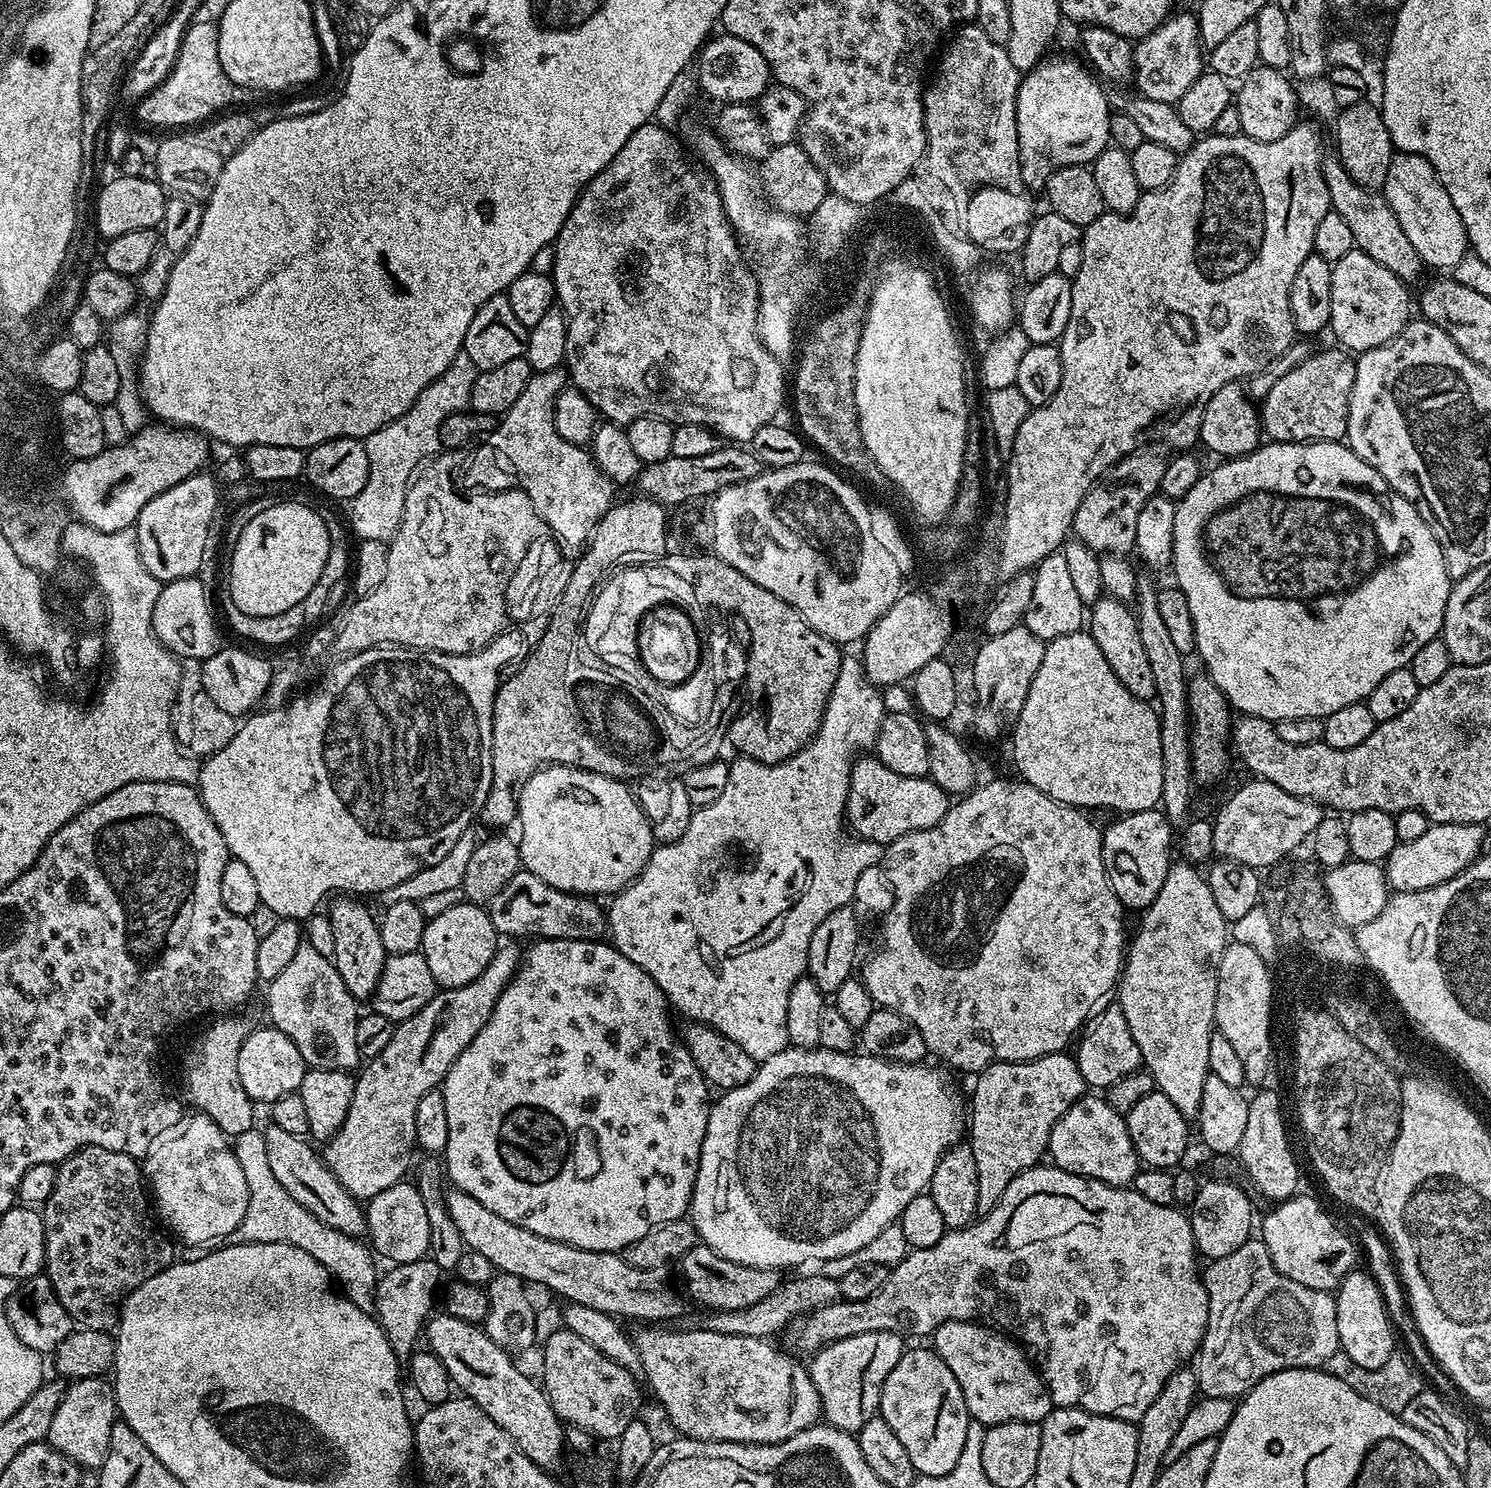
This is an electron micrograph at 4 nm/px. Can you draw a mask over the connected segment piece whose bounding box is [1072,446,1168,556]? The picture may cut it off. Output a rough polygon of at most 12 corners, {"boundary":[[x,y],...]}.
{"boundary":[[1149,446],[1109,468],[1072,519],[1097,554],[1128,556],[1168,460]]}

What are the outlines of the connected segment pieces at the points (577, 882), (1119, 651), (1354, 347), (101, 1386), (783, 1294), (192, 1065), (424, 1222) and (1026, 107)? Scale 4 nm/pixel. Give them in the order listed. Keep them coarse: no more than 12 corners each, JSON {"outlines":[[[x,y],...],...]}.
{"outlines":[[[539,768],[520,791],[520,862],[593,898],[652,856],[625,781]],[[1105,595],[1086,628],[1134,698],[1156,694],[1135,611]],[[1353,249],[1332,264],[1329,327],[1347,351],[1404,329],[1405,281]],[[107,1379],[65,1387],[46,1440],[99,1470],[117,1423]],[[819,1272],[783,1281],[753,1306],[713,1311],[698,1326],[767,1339],[830,1305],[839,1281]],[[224,1014],[184,1056],[197,1113],[229,1138],[254,1128],[238,1078],[244,1014]],[[403,1180],[365,1207],[373,1251],[392,1264],[428,1253],[419,1187]],[[1041,59],[1016,99],[1029,190],[1110,144],[1113,113],[1079,59]]]}

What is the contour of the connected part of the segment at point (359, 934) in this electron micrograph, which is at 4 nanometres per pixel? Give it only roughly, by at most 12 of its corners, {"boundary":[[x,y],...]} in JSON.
{"boundary":[[344,894],[326,909],[334,961],[367,1001],[386,953],[377,917]]}

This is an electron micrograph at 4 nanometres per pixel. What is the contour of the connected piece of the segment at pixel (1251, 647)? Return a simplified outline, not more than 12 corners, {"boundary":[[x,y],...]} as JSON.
{"boundary":[[1347,443],[1176,505],[1237,713],[1323,718],[1441,635],[1430,526]]}

